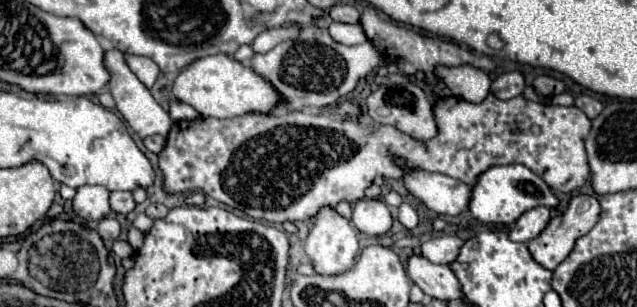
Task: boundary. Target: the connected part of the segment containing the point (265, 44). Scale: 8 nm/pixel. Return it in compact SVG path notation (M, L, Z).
M270 28L270 30L264 30L262 34L256 36L256 40L252 42L252 48L254 52L268 52L272 50L274 46L278 46L280 42L284 40L292 40L298 36L298 28Z

